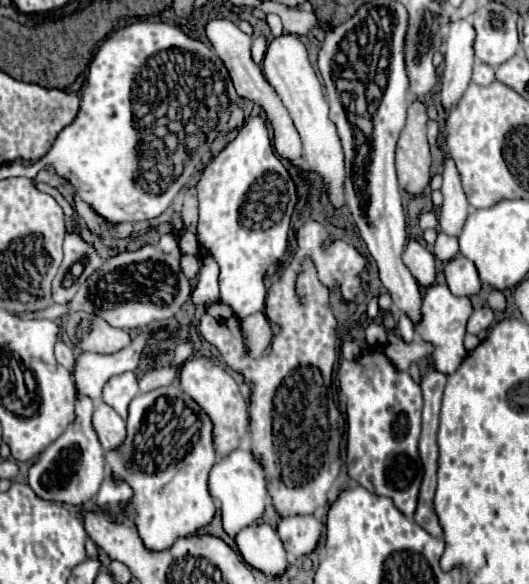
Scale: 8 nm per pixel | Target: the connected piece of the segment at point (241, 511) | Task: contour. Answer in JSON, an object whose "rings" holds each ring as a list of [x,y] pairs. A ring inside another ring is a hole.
{"rings":[[[237,448],[225,458],[221,458],[211,474],[209,474],[209,492],[213,498],[221,504],[221,514],[223,514],[223,528],[229,536],[235,536],[237,530],[253,524],[263,516],[265,510],[265,500],[267,500],[267,480],[265,480],[265,470],[261,462],[253,456],[251,450]]]}

